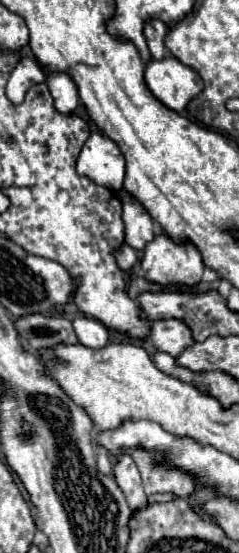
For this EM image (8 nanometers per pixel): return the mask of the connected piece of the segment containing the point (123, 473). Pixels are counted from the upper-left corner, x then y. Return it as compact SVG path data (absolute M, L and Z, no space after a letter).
M121 455L115 469L113 469L115 481L125 493L125 499L131 507L131 511L139 511L141 507L147 505L147 495L143 493L143 483L137 465L133 463L131 455Z

